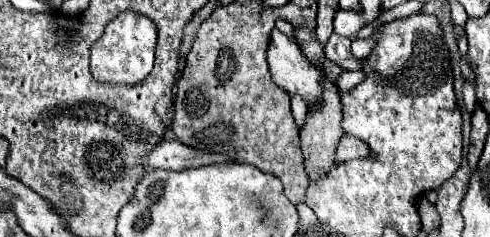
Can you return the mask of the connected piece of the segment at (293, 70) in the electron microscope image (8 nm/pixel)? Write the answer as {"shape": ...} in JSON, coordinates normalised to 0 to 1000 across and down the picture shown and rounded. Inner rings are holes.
{"shape":[[[569,122],[553,131],[553,173],[545,207],[545,266],[557,342],[582,376],[590,401],[610,392],[635,443],[655,401],[651,300],[627,266],[610,190],[578,148]]]}

